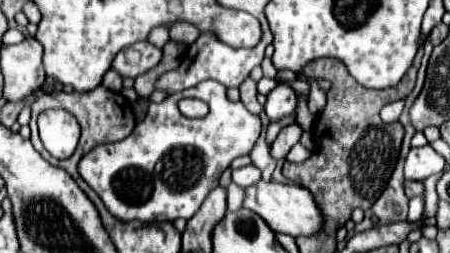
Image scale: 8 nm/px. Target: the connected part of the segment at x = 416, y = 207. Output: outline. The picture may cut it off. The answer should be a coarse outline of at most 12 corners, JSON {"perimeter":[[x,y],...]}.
{"perimeter":[[423,196],[409,202],[409,222],[419,222],[423,212]]}

